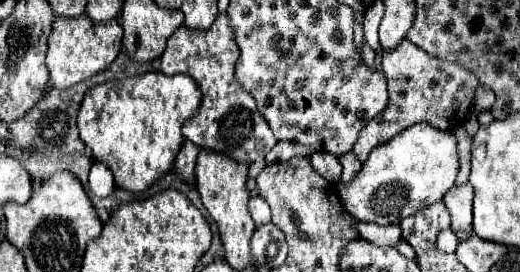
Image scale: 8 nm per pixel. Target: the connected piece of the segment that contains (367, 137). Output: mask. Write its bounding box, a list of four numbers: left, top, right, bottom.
[353,40,479,162]

